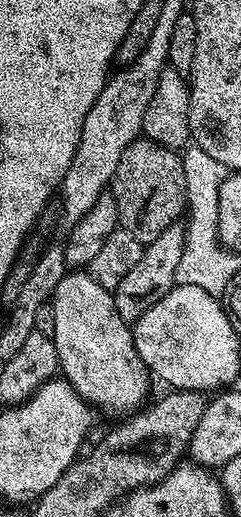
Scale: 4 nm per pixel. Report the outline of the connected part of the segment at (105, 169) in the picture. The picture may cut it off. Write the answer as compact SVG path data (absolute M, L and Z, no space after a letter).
M161 16L146 48L142 48L142 52L134 61L121 65L120 71L117 74L115 71L109 77L98 100L94 100L90 112L86 112L74 160L58 191L59 197L64 197L65 227L71 228L78 224L78 220L86 214L94 200L98 200L98 196L109 189L114 172L118 168L118 160L122 160L122 152L126 152L126 148L134 139L141 137L146 104L150 104L150 96L154 96L158 76L168 66L170 32L174 32L174 22L168 22L168 18Z

